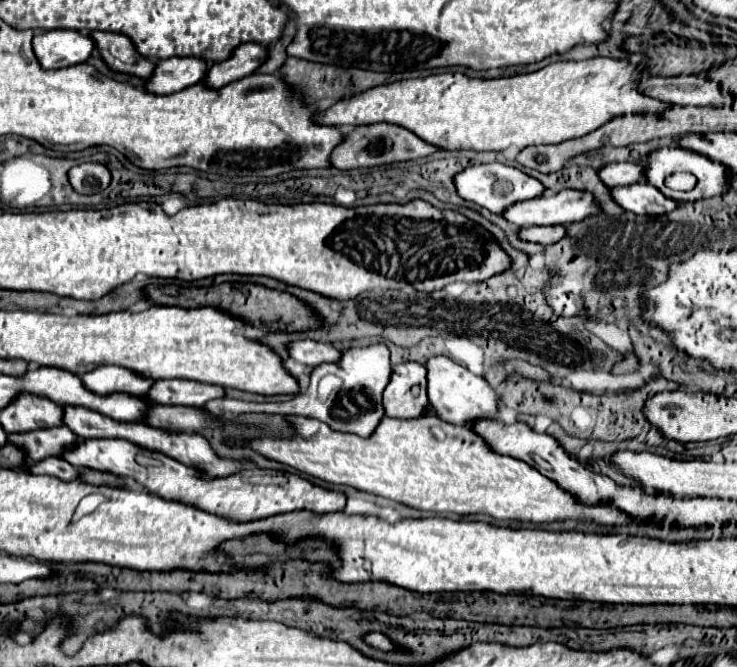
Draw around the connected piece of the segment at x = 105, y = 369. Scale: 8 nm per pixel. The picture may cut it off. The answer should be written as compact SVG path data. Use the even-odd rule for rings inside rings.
M99 366L96 372L84 374L82 380L84 388L96 392L98 396L110 396L112 392L130 392L132 396L140 396L146 394L154 382L119 366Z

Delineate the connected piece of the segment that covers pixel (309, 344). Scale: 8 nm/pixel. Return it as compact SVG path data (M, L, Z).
M294 340L286 348L288 348L290 358L308 366L318 366L324 362L340 360L340 352L332 344L322 344L316 340Z

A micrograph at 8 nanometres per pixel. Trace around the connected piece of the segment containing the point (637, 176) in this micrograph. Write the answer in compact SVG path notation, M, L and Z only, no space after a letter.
M612 162L612 164L600 166L598 176L600 176L600 180L604 180L604 184L608 188L628 186L628 184L634 184L644 178L644 168L640 164L632 164L632 162Z

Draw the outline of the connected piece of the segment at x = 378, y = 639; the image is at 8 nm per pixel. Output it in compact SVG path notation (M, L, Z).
M372 632L372 634L368 634L366 636L366 642L368 644L372 644L372 646L376 646L376 648L380 648L380 650L394 650L394 644L388 640L388 636L384 636L384 634L380 634L380 632Z

